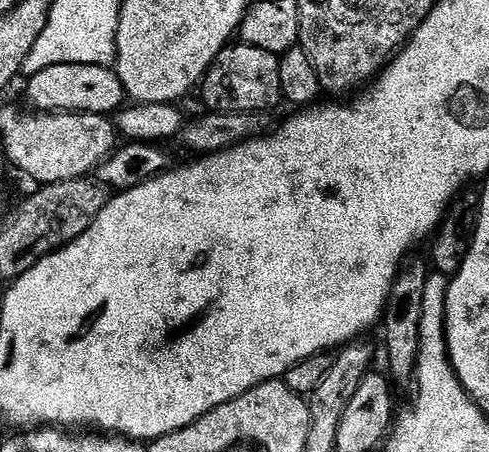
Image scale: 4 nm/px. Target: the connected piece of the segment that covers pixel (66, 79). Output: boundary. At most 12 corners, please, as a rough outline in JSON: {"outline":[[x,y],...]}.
{"outline":[[55,64],[32,75],[28,105],[113,116],[127,95],[116,69]]}

